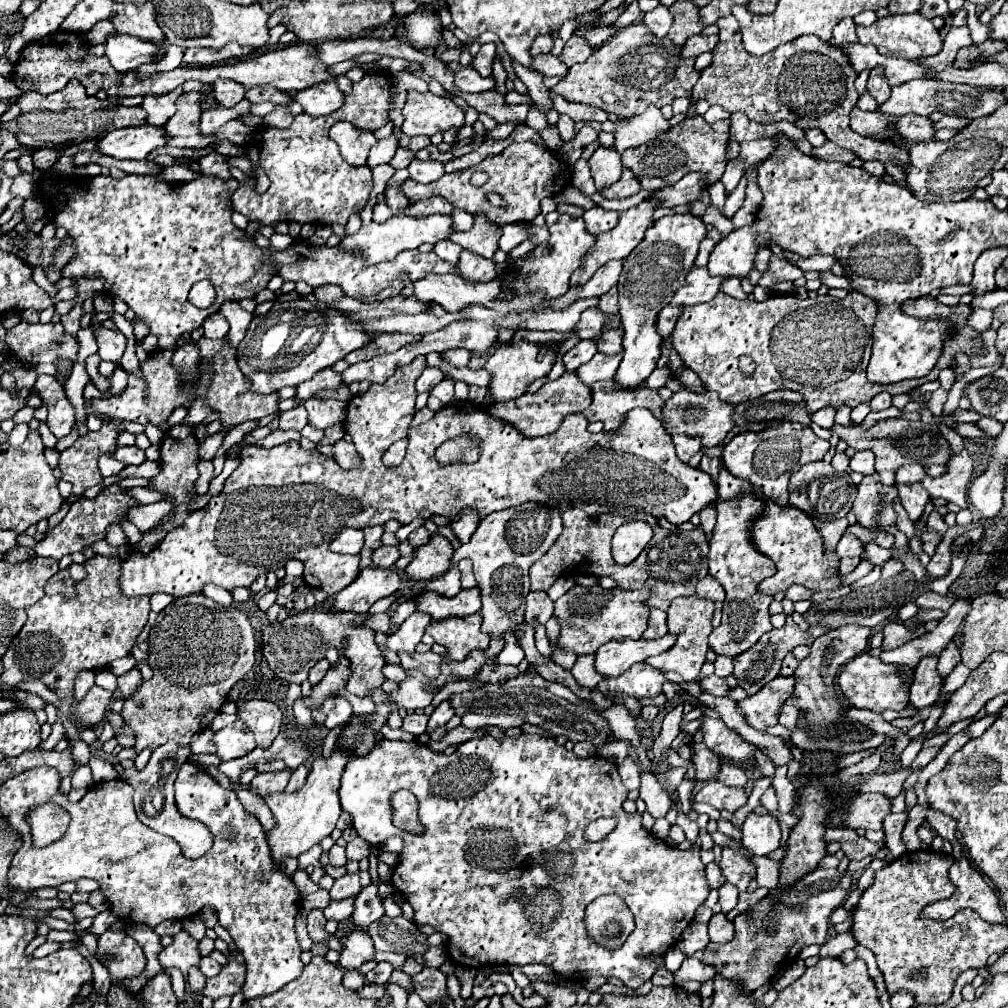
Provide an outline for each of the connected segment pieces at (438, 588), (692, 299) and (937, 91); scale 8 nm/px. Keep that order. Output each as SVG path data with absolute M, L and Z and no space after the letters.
M452 566L446 574L442 574L440 578L434 578L430 582L426 582L426 590L434 590L442 596L456 596L462 588L460 588L460 572L456 566Z
M692 268L688 274L686 286L676 290L670 304L672 306L686 306L686 304L708 302L718 294L720 282L722 282L722 278L710 276L706 268Z
M908 80L896 88L892 88L890 98L878 106L880 112L890 114L894 118L900 118L904 114L920 114L920 116L930 116L932 112L942 112L942 114L950 114L950 116L962 116L968 120L980 118L980 116L988 116L992 114L998 106L1002 106L1006 102L1006 96L998 90L990 90L990 88L976 88L976 86L968 86L968 84L950 84L950 82L940 82L940 80Z

